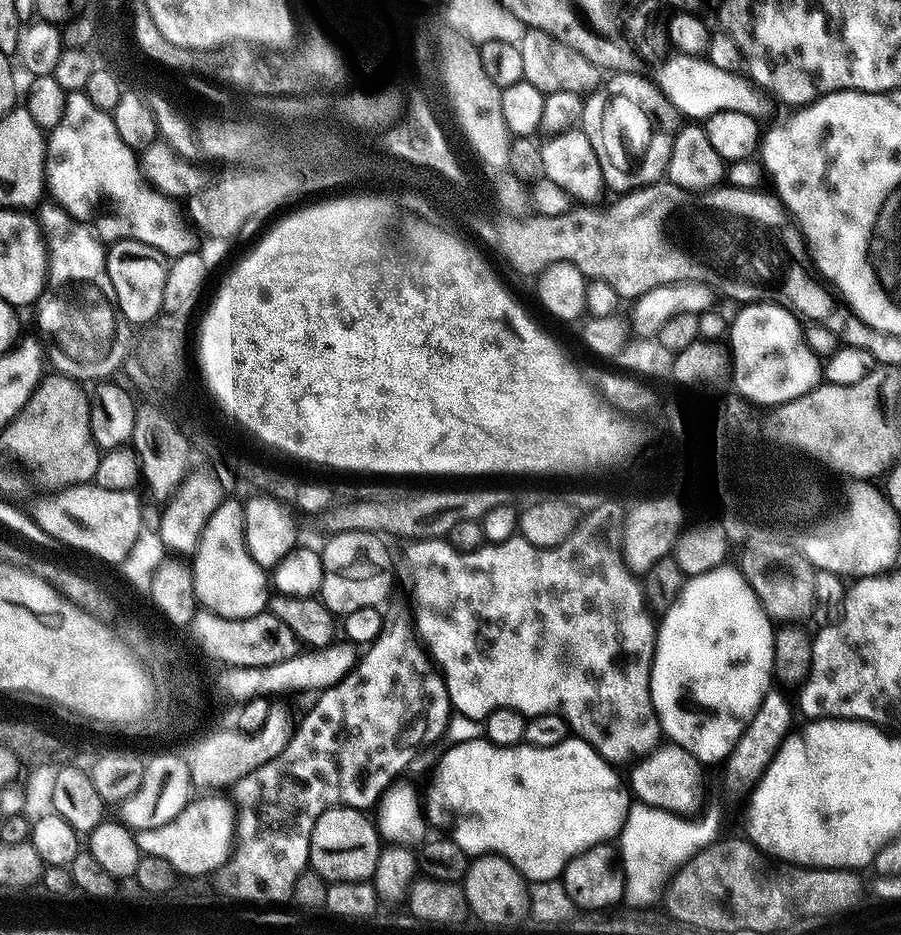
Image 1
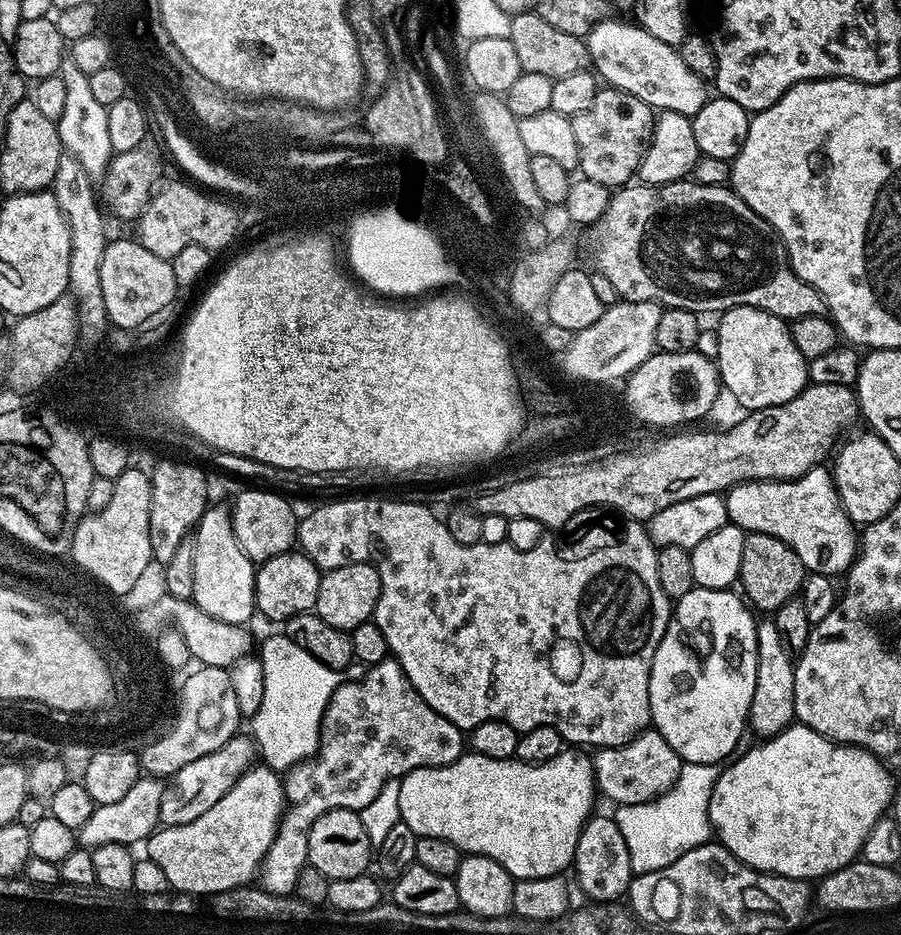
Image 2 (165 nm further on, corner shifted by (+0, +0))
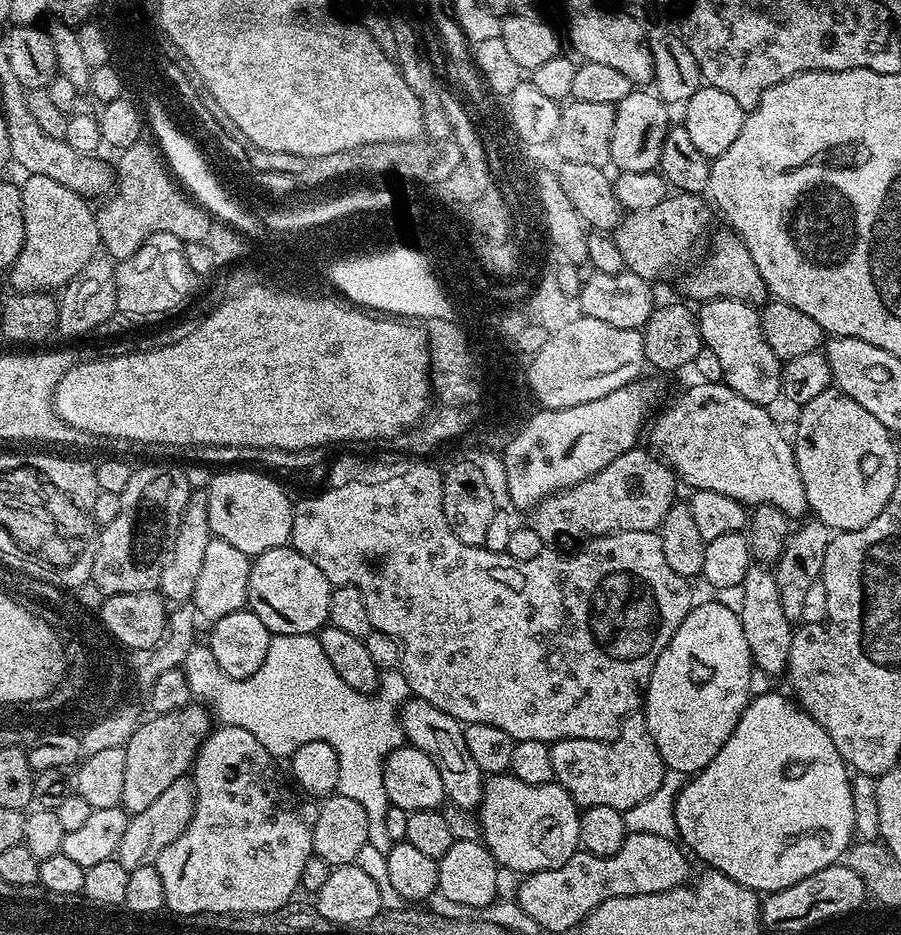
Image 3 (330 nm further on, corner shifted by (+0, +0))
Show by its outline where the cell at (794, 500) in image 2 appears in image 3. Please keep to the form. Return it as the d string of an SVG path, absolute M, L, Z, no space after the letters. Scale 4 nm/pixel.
M697 382L693 388L688 388L660 417L653 419L650 424L650 432L652 428L652 444L651 447L655 449L657 453L671 466L673 472L681 481L684 480L689 484L689 489L699 490L702 492L720 492L723 496L730 497L731 500L739 500L741 504L745 506L755 506L758 504L772 504L778 508L778 510L785 513L789 518L795 518L800 516L803 512L806 512L808 508L808 499L806 498L806 490L802 486L800 481L800 475L796 469L796 453L794 451L794 444L791 439L788 440L784 437L782 429L776 425L776 420L771 416L769 409L765 406L755 404L752 401L747 401L746 398L735 392L725 382L719 383L705 383Z

